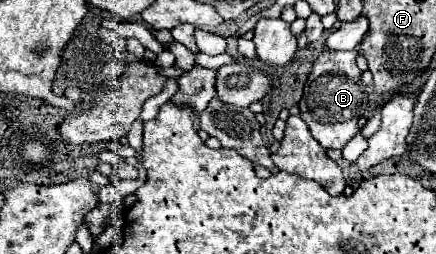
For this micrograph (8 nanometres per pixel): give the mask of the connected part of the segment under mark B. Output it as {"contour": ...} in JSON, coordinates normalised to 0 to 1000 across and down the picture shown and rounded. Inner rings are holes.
{"contour":[[[739,201],[739,217],[720,240],[720,272],[716,287],[706,295],[706,319],[702,319],[702,343],[697,343],[697,374],[683,406],[688,421],[688,461],[702,476],[716,539],[739,563],[748,587],[784,587],[812,531],[826,524],[826,492],[821,492],[821,469],[830,453],[839,453],[839,421],[849,413],[849,390],[844,390],[844,366],[826,319],[826,295],[830,280],[817,264],[817,201]]]}

